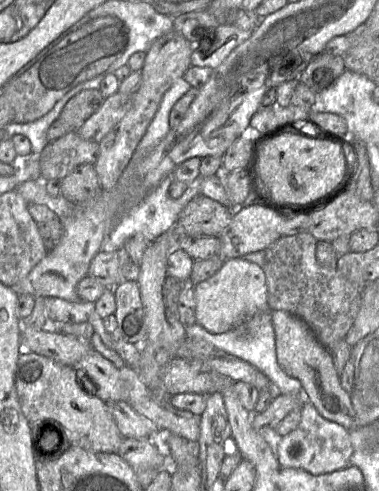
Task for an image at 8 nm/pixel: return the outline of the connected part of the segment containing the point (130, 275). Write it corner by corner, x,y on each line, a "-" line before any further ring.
123,247
115,251
102,250
92,259
88,275
114,288
126,280
135,279
136,265
132,265
130,260

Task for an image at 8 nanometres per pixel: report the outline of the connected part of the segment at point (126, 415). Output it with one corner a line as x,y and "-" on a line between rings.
107,402
118,429
124,437
151,439
159,432
157,426
137,413
127,402

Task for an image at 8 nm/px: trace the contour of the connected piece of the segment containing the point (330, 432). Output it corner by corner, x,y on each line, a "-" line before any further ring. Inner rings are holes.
309,400
302,407
297,428
282,436
277,445
277,459
281,468
301,469
312,475
328,474
346,468
352,454
349,430
324,418

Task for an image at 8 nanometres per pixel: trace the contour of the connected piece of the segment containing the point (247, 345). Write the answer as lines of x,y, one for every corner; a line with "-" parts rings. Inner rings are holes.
271,322
266,323
254,334
244,335
238,329
231,329
224,333
214,334
195,323
185,327
189,339
205,341
216,349
229,355
241,356
241,359
252,364
263,372
270,380
271,385
279,394
292,394
301,391
301,383
298,379
287,375
277,362
275,333

